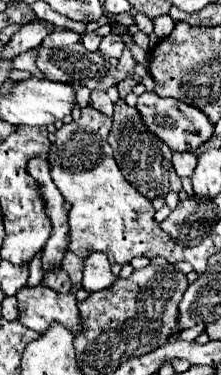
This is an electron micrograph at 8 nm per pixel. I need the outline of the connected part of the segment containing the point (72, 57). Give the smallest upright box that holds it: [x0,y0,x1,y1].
[36,43,136,91]

